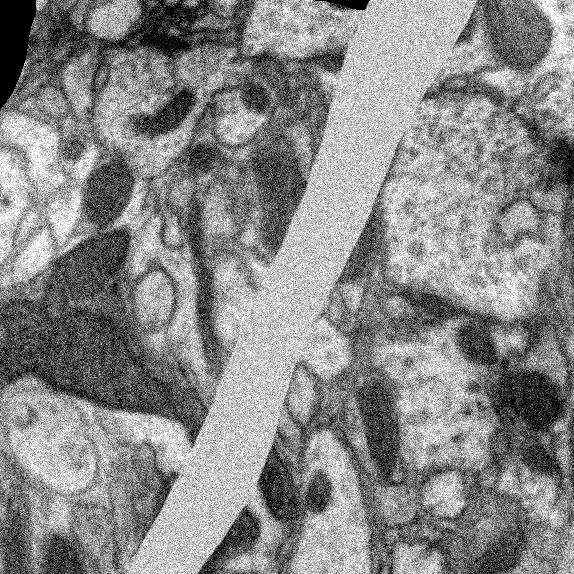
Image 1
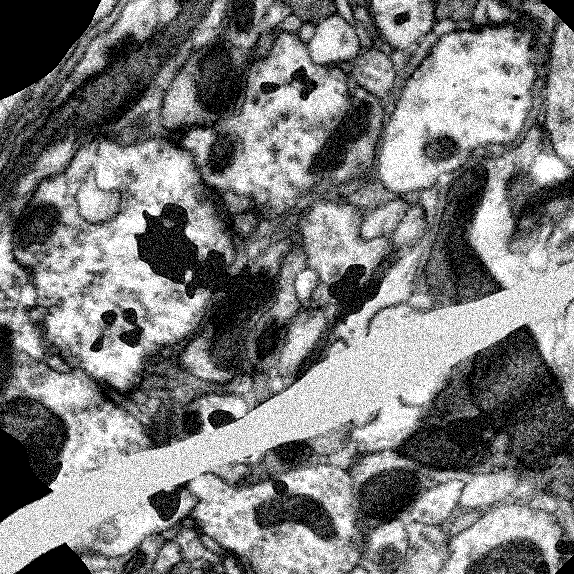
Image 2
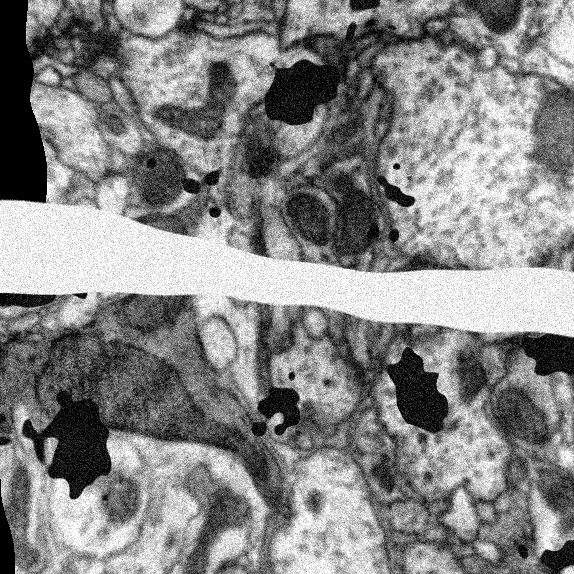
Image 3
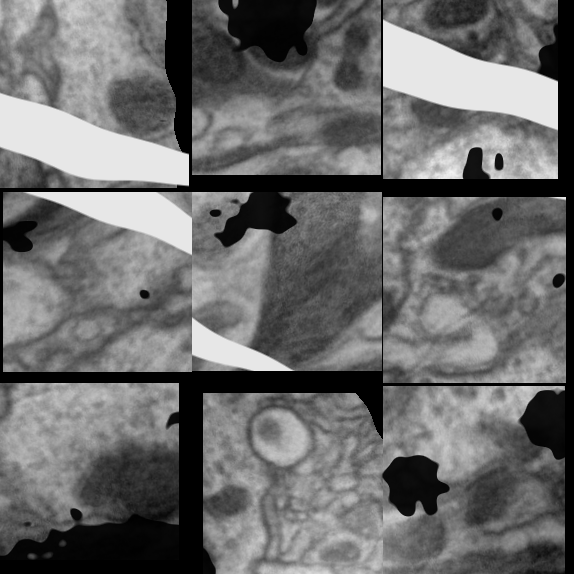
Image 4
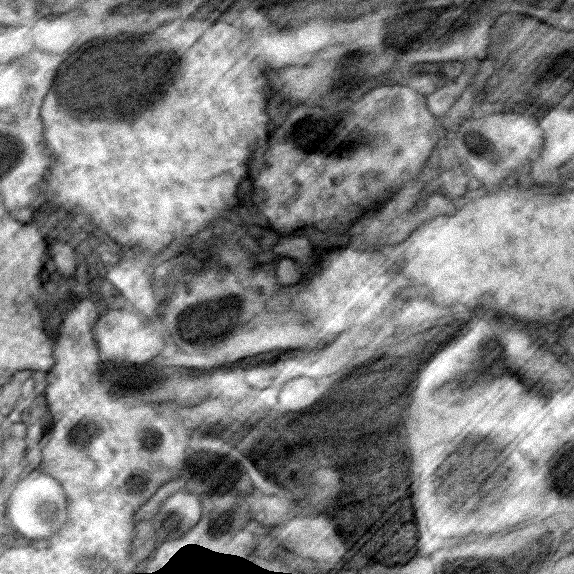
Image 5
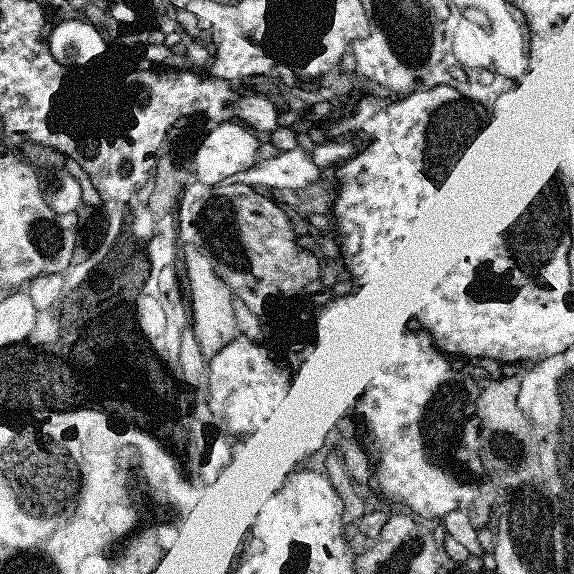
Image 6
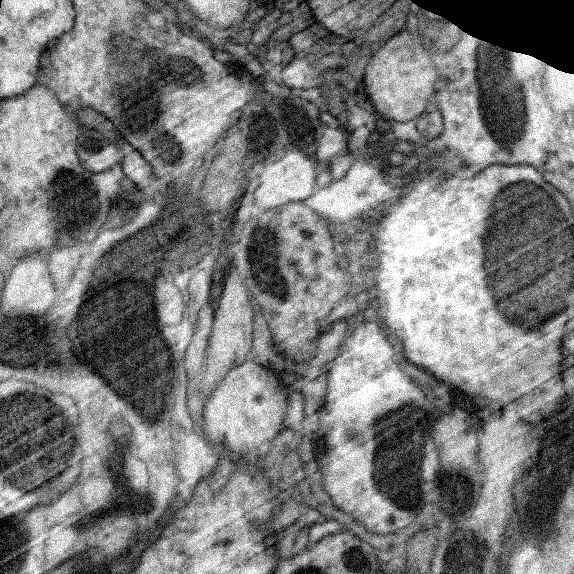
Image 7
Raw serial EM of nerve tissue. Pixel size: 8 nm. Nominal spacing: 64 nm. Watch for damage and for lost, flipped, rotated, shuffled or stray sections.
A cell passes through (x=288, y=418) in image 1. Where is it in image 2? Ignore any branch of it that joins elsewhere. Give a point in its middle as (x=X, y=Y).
(x=407, y=232)

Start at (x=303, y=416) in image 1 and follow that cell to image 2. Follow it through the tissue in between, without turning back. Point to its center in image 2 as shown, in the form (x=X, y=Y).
(x=382, y=220)

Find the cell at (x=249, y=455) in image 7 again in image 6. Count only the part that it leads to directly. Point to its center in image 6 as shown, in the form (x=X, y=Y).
(x=250, y=385)

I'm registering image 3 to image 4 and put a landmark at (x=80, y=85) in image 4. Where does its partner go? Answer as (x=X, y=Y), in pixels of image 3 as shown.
(x=388, y=11)

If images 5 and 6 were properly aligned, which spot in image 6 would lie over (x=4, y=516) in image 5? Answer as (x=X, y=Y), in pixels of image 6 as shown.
(x=73, y=12)

